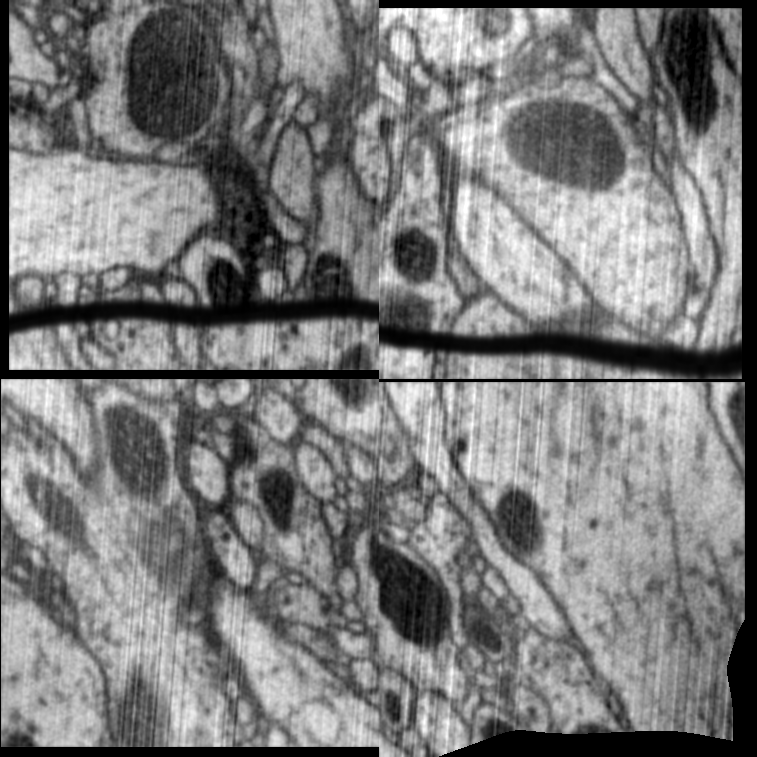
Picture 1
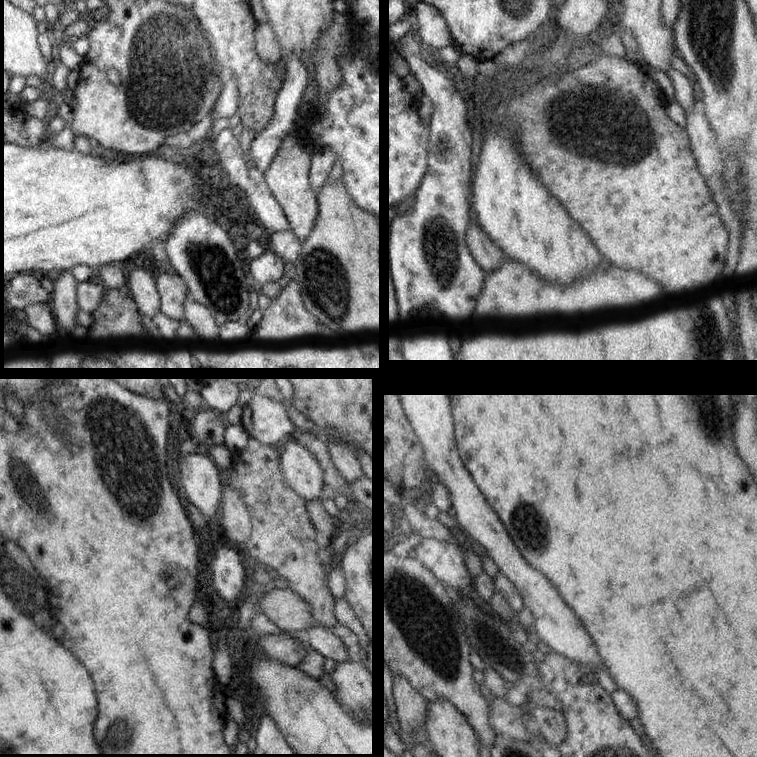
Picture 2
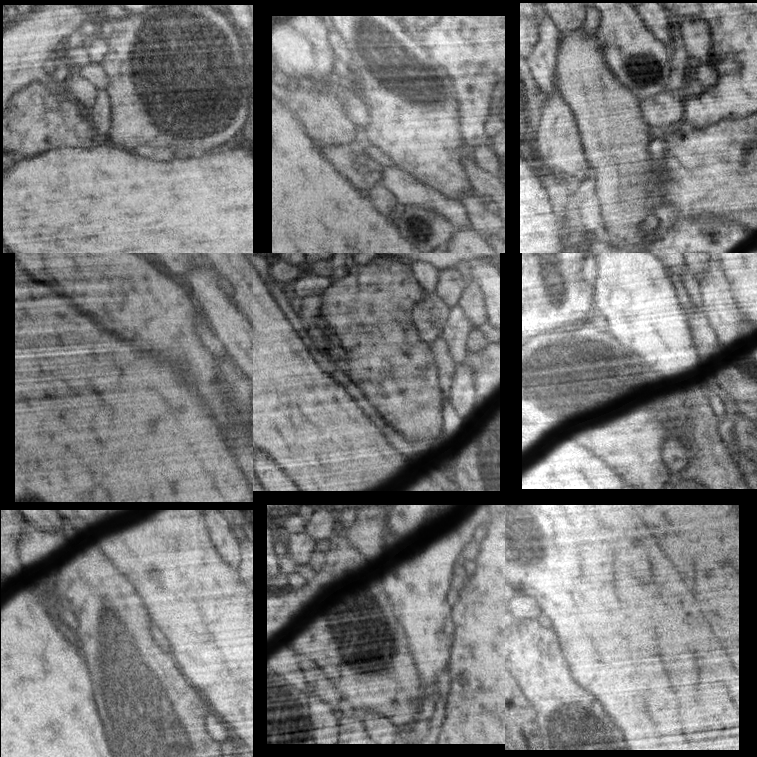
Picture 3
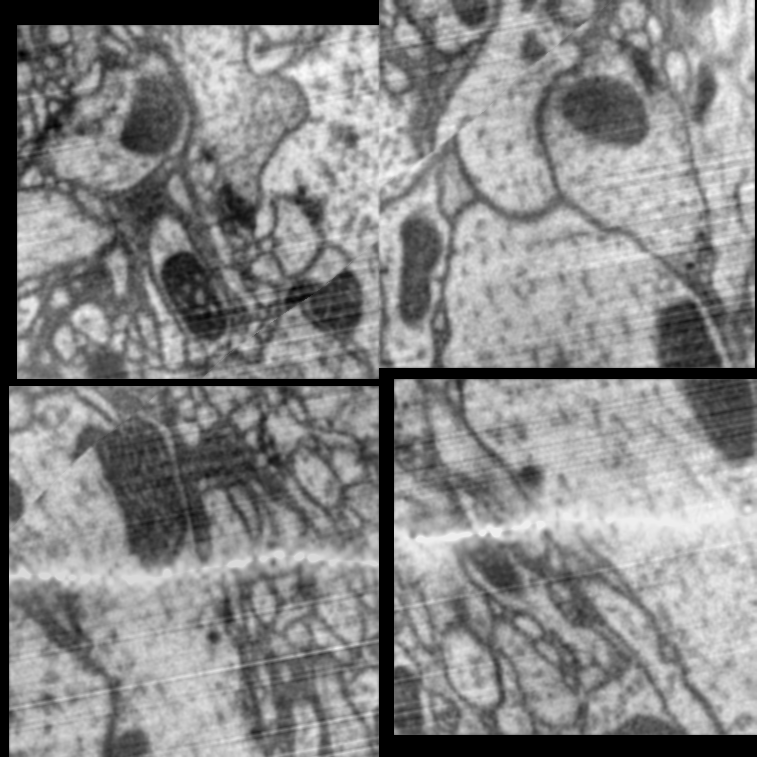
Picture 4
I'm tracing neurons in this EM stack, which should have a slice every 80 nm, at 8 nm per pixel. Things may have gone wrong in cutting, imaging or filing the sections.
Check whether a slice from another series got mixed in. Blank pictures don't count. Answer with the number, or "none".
none

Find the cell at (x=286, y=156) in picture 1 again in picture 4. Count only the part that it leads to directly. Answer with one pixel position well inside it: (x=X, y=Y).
(x=297, y=241)

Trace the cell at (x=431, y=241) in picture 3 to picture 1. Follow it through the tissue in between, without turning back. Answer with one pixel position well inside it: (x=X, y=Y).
(x=396, y=698)

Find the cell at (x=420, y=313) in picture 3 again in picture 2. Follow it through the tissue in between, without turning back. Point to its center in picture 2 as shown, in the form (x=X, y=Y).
(x=142, y=288)

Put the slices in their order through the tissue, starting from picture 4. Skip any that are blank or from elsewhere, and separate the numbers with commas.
4, 2, 1, 3

